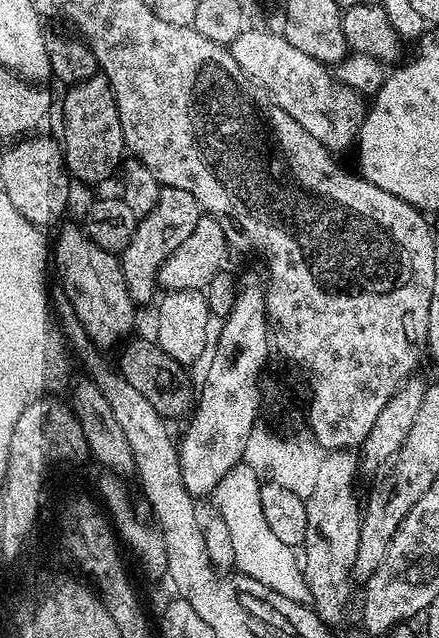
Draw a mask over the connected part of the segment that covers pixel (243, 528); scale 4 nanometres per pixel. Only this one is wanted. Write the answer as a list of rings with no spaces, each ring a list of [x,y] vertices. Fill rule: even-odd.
[[[243,462],[236,465],[230,473],[230,479],[223,485],[224,509],[223,518],[230,526],[232,541],[236,547],[236,568],[244,571],[249,580],[257,580],[270,590],[282,594],[291,600],[301,602],[309,599],[308,584],[304,580],[304,569],[298,559],[297,549],[286,546],[270,530],[266,522],[266,514],[262,512],[261,477],[256,477],[257,469]],[[297,555],[297,560],[296,560]]]

